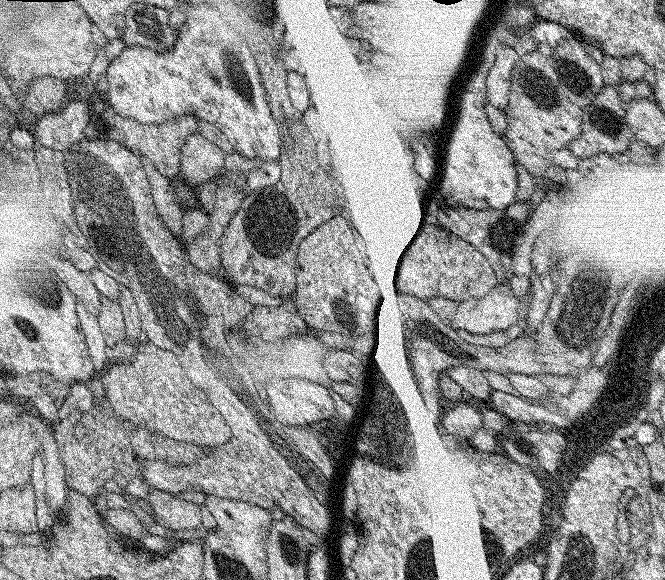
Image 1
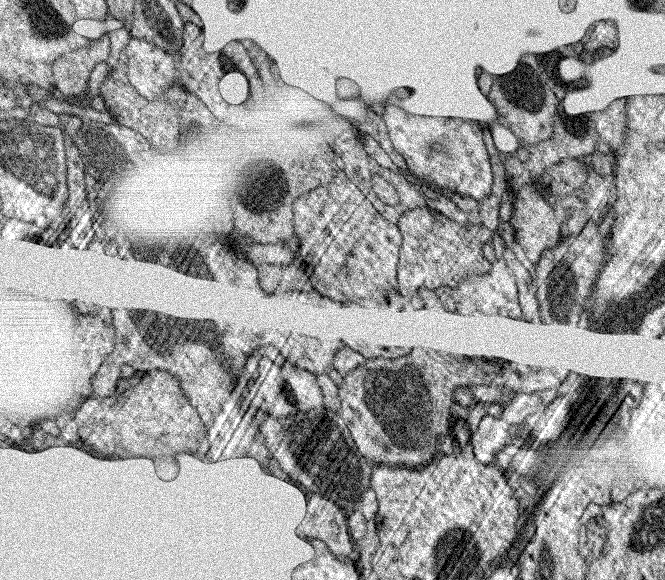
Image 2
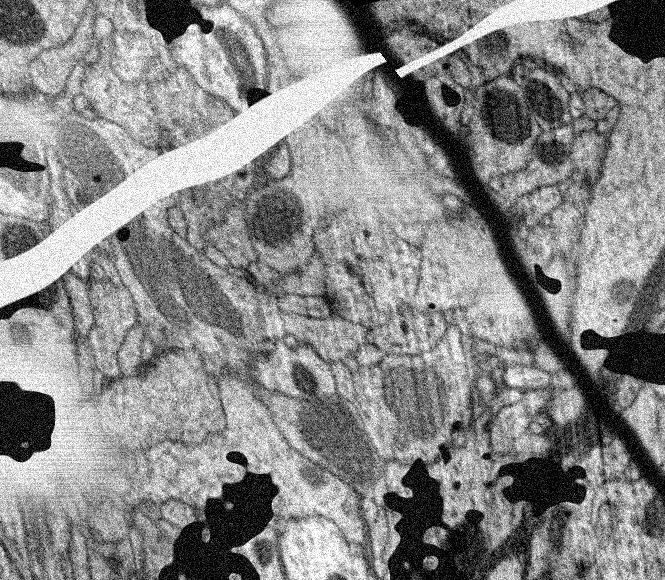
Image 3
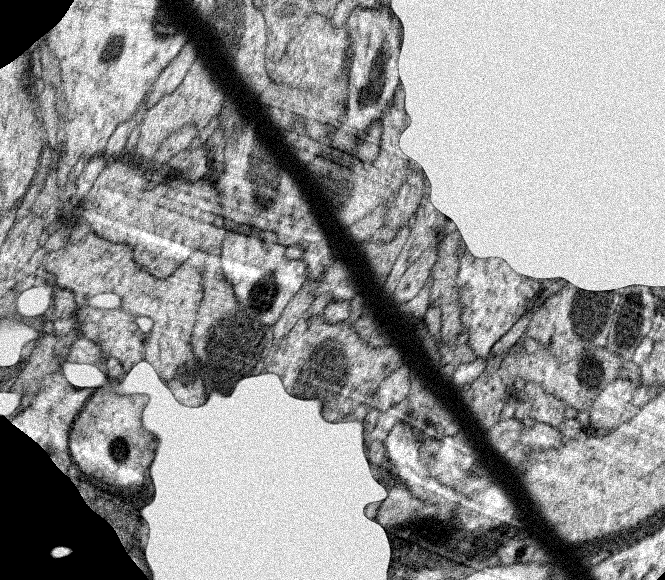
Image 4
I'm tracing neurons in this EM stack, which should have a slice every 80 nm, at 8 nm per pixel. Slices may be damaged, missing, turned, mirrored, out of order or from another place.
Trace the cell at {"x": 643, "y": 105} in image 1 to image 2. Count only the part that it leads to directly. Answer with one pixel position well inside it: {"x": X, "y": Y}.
{"x": 609, "y": 114}

